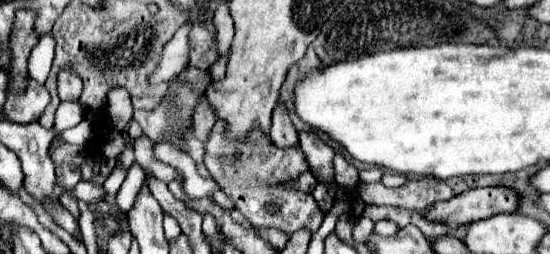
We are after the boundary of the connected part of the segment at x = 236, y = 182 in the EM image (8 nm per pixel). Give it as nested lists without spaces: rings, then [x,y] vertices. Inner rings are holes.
[[[203,96],[193,112],[191,136],[201,142],[207,142],[207,138],[209,138],[209,142],[207,142],[207,170],[217,184],[221,182],[219,190],[225,192],[233,200],[235,208],[239,212],[243,212],[243,216],[247,216],[253,226],[261,226],[261,228],[271,226],[271,228],[289,232],[289,218],[299,218],[299,212],[319,210],[312,194],[285,188],[285,182],[295,180],[301,173],[309,170],[307,158],[299,146],[277,148],[261,130],[251,130],[243,143],[231,142],[226,134],[227,124],[223,120],[213,118],[211,106]],[[209,132],[211,132],[210,136]],[[227,154],[240,155],[239,162],[221,164],[219,158],[227,156]],[[231,194],[237,194],[237,196],[231,196]]]

